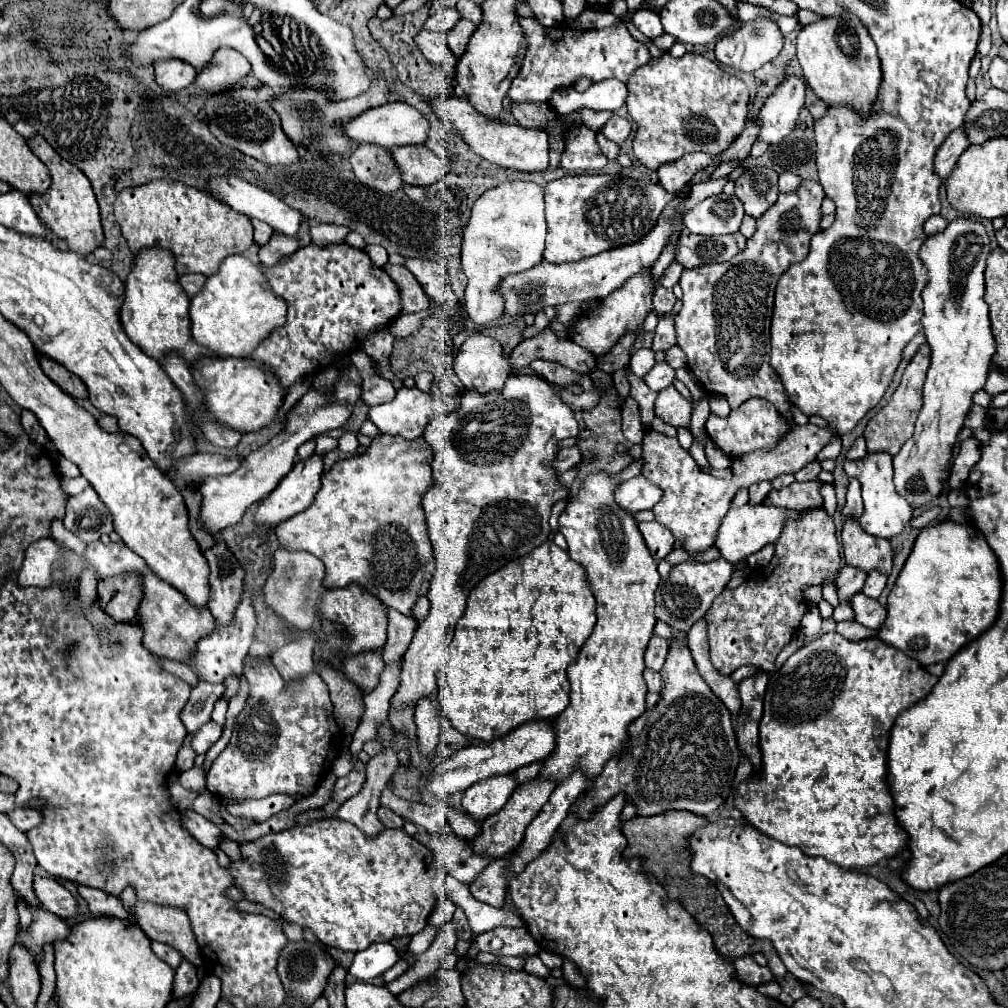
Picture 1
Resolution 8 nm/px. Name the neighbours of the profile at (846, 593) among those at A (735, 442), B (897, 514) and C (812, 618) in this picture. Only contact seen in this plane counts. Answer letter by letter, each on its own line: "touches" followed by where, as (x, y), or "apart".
A: apart
B: apart
C: apart

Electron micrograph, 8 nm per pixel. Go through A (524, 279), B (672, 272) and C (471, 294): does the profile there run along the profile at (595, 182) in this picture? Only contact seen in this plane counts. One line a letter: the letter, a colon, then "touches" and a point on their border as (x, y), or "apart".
A: touches (615, 246)
B: apart
C: touches (546, 223)

